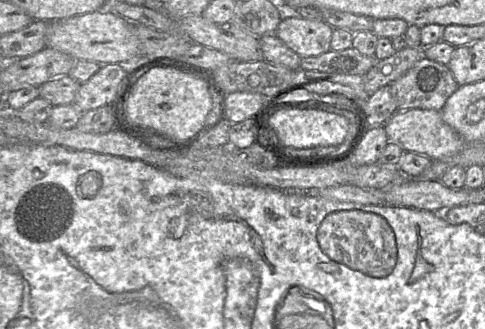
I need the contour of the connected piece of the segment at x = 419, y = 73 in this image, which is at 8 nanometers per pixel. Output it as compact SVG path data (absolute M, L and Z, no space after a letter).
M423 57L389 86L397 111L413 108L440 111L459 85L447 65Z

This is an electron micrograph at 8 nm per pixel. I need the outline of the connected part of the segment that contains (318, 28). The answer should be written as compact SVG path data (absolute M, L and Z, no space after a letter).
M284 13L275 34L301 57L310 57L331 50L333 30L324 20L310 20Z

